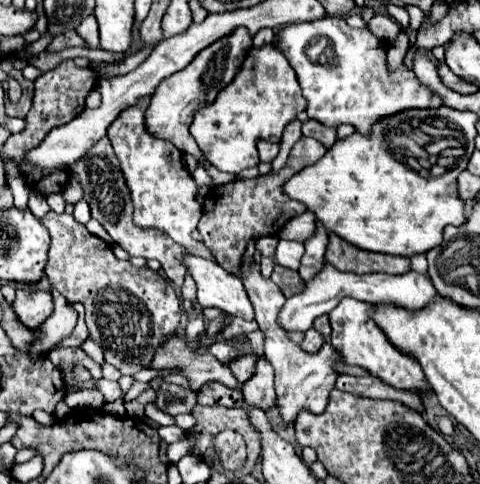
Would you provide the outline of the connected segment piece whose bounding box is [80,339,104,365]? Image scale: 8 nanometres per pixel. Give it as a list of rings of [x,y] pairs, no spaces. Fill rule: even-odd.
[[[84,341],[84,345],[80,345],[82,347],[82,351],[88,355],[88,357],[92,357],[98,365],[102,365],[104,363],[104,359],[102,359],[102,351],[100,351],[100,347],[94,343],[94,341]]]

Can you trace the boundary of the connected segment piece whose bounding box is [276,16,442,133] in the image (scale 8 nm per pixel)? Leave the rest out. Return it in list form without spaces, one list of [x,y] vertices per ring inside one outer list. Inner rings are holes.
[[[329,16],[313,22],[290,23],[276,33],[276,47],[280,47],[298,75],[302,93],[308,99],[308,117],[324,125],[338,127],[342,123],[352,123],[356,131],[368,133],[370,125],[380,117],[414,107],[426,109],[442,105],[440,97],[420,85],[414,73],[406,67],[388,73],[386,43],[376,39],[368,29],[350,29],[342,17]],[[322,35],[332,41],[334,63],[312,63],[306,55],[306,47]]]

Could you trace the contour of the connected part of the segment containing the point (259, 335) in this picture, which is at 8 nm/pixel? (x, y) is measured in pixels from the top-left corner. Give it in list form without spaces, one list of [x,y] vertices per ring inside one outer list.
[[[254,331],[246,339],[250,341],[250,353],[252,355],[256,355],[256,357],[264,355],[264,333],[262,331]]]

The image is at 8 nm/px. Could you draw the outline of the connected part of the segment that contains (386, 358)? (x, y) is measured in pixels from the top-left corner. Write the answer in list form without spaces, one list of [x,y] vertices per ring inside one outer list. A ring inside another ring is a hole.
[[[342,299],[342,303],[332,309],[330,317],[330,325],[332,325],[332,337],[330,343],[342,353],[346,365],[360,365],[366,367],[374,377],[380,377],[382,381],[398,387],[398,389],[412,389],[422,393],[422,389],[428,387],[424,373],[420,369],[420,363],[414,357],[408,357],[408,353],[402,353],[400,349],[396,349],[388,337],[384,337],[384,331],[380,331],[380,327],[376,325],[372,313],[374,313],[376,305],[372,303],[364,303],[364,301],[356,301],[356,299]]]

